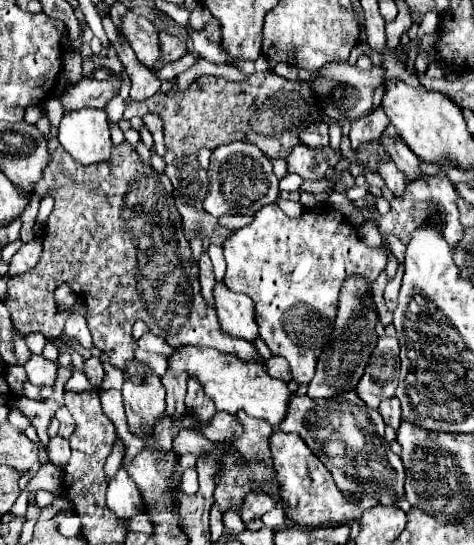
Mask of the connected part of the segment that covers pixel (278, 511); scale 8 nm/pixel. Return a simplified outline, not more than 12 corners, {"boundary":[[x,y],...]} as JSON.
{"boundary":[[281,505],[261,517],[269,529],[281,529],[287,523]]}

